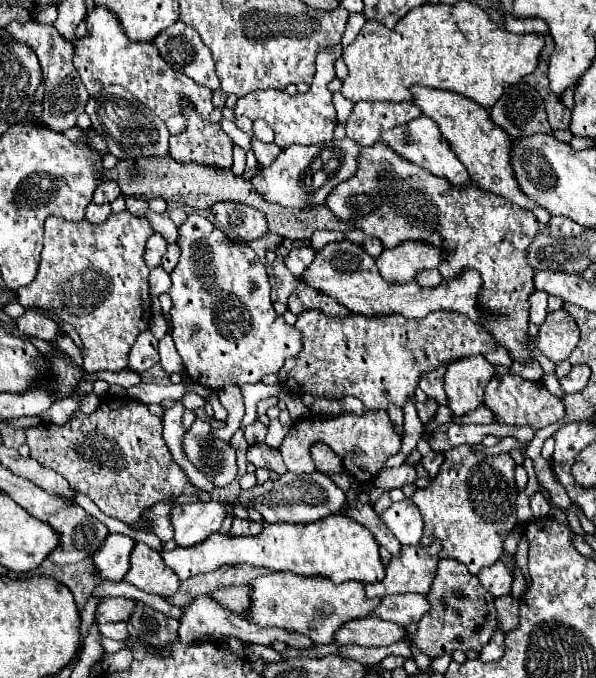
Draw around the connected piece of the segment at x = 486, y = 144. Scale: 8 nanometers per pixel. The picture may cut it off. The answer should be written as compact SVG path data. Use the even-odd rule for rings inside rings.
M412 86L412 100L410 102L420 108L422 116L428 116L438 124L442 136L448 140L448 144L452 146L458 160L466 166L472 182L476 182L484 190L490 190L498 196L512 200L514 204L518 204L522 208L532 210L540 224L548 224L550 214L542 206L528 200L520 192L520 188L514 180L514 174L510 168L510 158L508 158L512 140L506 138L506 132L500 130L500 126L496 126L492 122L490 114L482 106L478 106L476 102L472 102L460 94L452 94L446 90L432 90L426 86Z

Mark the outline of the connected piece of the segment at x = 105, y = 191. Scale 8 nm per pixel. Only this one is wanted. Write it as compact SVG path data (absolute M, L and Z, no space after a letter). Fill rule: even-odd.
M104 180L98 184L96 192L94 192L94 202L96 204L104 204L104 202L112 202L114 198L120 196L120 186L116 180Z

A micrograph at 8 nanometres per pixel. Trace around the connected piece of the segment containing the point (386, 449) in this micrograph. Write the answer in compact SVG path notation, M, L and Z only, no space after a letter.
M386 410L366 412L362 416L342 414L336 418L328 418L328 420L308 416L308 418L292 424L288 438L284 438L284 442L280 446L280 452L282 452L282 458L284 458L288 472L294 472L294 474L314 472L314 464L310 462L310 452L308 452L308 448L314 442L328 444L342 458L344 468L362 484L372 482L376 478L376 474L380 472L382 464L400 450L400 440L396 436L394 428L390 426Z

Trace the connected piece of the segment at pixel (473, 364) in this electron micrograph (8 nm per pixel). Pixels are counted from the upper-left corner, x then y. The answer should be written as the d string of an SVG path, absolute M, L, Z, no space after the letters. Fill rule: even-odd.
M484 356L460 358L460 362L448 362L444 376L448 408L458 416L476 410L482 404L484 386L492 376L494 368Z

